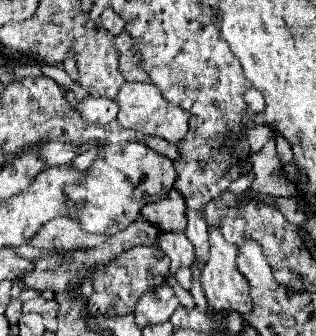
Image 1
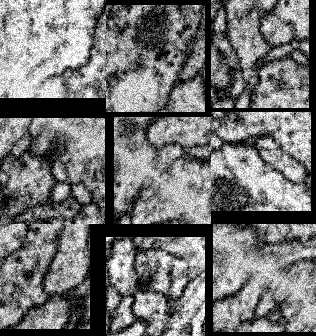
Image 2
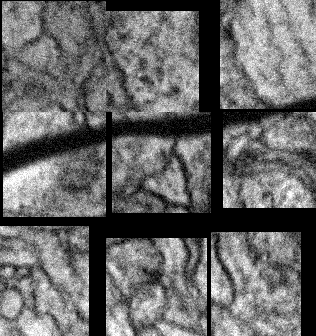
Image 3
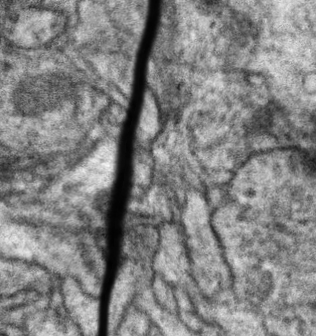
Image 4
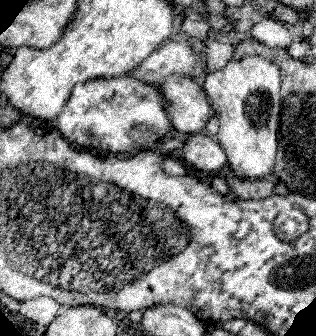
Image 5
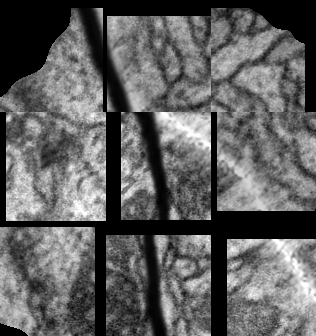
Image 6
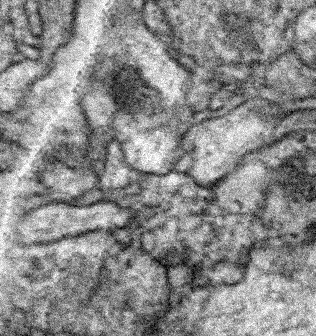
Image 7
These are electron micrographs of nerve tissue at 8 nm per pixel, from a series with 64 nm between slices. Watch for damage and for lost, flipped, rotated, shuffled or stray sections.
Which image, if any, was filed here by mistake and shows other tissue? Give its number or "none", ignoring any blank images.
5

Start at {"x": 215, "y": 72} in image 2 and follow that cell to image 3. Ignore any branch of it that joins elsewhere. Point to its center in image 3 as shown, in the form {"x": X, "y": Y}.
{"x": 105, "y": 98}

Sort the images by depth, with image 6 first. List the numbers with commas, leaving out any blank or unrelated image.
6, 4, 7, 2, 3, 1

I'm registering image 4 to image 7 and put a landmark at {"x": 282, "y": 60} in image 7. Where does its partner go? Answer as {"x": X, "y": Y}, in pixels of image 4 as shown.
{"x": 61, "y": 55}

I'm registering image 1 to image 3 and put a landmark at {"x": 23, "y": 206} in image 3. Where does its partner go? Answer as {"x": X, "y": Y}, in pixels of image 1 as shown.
{"x": 25, "y": 236}

